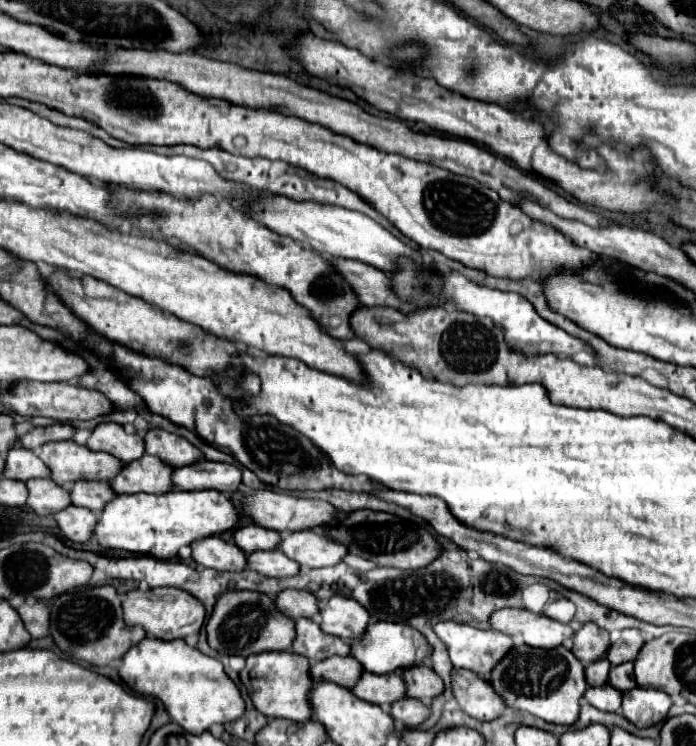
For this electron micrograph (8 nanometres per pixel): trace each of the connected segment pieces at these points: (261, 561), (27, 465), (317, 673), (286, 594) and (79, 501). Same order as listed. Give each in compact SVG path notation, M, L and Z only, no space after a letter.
M259 550L247 556L249 568L271 578L289 578L299 574L301 566L295 560L289 560L283 552L279 550Z
M15 446L9 450L7 454L7 466L3 476L5 478L13 478L13 480L31 480L31 478L47 478L51 472L47 468L47 464L43 464L43 460L39 460L39 456L27 448Z
M331 656L327 660L321 660L311 666L311 678L315 682L329 680L345 688L353 688L355 680L363 672L363 666L355 662L355 656Z
M283 590L279 592L275 604L283 614L291 616L293 620L315 618L319 614L319 600L307 590Z
M79 480L73 484L71 490L71 502L75 506L85 506L93 512L101 512L103 504L107 504L107 500L113 500L117 494L111 494L111 486L109 482L87 482L87 480Z

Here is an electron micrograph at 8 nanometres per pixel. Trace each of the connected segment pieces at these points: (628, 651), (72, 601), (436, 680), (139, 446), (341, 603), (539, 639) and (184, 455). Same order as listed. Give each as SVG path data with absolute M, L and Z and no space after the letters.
M627 630L619 640L615 640L607 652L607 660L611 664L623 664L623 662L633 662L635 656L639 654L639 648L643 646L643 636L639 630Z
M113 586L81 588L55 598L51 606L51 636L57 646L75 660L91 666L109 666L121 660L127 648L145 638L143 628L129 628L123 622L121 598Z
M413 666L401 672L407 684L407 696L419 700L431 700L441 696L445 690L443 680L429 666Z
M115 422L99 424L93 430L91 438L87 440L87 448L109 452L127 464L145 454L143 452L143 438L137 434L127 434L123 430L123 426L115 424Z
M333 596L321 606L319 616L323 632L345 640L361 636L369 624L369 612L357 600L345 596Z
M503 608L493 612L491 626L503 634L519 636L527 646L547 650L561 646L565 638L573 636L571 626L519 608Z
M159 428L147 432L145 452L159 456L161 460L169 462L171 466L187 466L187 464L195 464L205 458L203 452L199 452L199 448L195 448L185 438L159 430Z

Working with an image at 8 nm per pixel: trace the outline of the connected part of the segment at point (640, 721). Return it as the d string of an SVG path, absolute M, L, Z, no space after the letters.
M633 688L623 692L623 716L633 722L637 728L649 728L667 718L671 708L671 698L659 690Z

